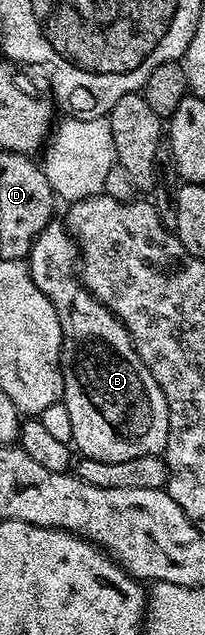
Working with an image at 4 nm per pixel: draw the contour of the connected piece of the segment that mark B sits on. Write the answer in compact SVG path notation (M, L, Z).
M52 220L34 239L26 264L34 287L50 299L62 327L62 400L66 411L70 411L71 444L80 448L83 456L103 461L163 454L168 446L168 408L162 387L142 363L123 323L80 282L76 242L59 220Z

